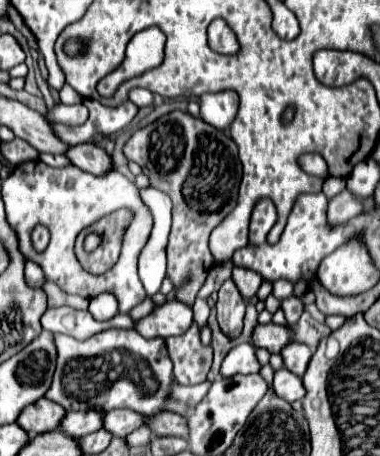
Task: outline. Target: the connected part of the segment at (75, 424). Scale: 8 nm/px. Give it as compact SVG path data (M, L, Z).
M88 410L88 412L70 412L62 420L62 430L70 434L72 438L82 438L86 434L92 434L94 430L102 428L102 414L100 410Z

